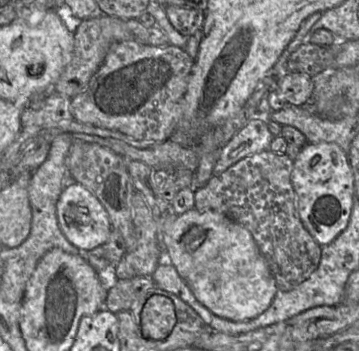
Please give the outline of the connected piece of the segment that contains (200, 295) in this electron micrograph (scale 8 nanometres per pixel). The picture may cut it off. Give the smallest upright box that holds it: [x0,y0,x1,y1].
[165,208,278,320]

